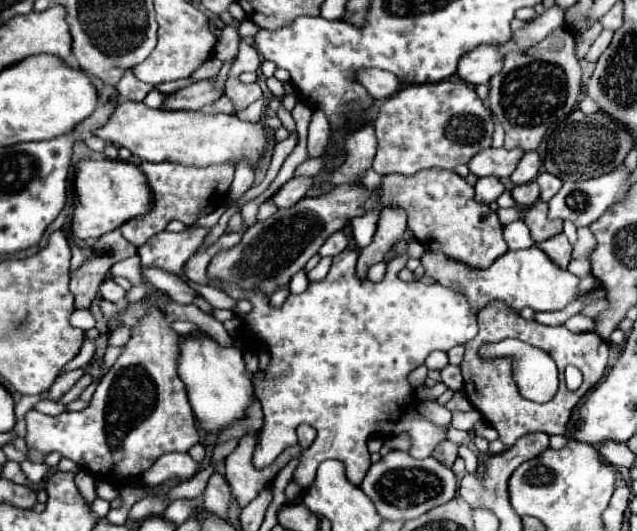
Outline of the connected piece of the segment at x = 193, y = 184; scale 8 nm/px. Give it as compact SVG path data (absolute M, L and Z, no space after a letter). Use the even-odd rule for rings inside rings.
M141 162L139 168L147 176L147 182L153 190L153 208L147 214L131 218L121 226L123 238L137 248L141 248L141 244L145 244L151 236L165 230L165 226L171 220L181 220L183 224L195 224L201 216L207 216L219 206L223 206L227 200L227 192L233 182L233 170L235 170L231 162L205 166L205 168L183 166L179 162L161 162L161 164Z

